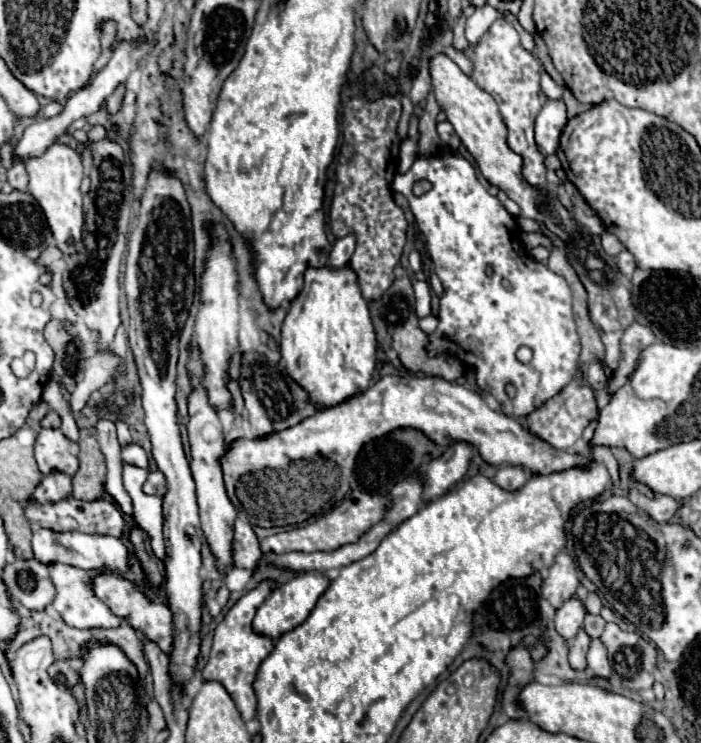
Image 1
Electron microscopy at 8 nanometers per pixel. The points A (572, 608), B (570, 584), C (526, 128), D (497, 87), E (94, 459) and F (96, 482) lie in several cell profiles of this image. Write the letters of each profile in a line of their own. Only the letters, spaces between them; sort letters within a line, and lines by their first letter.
A
B
C D
E F

